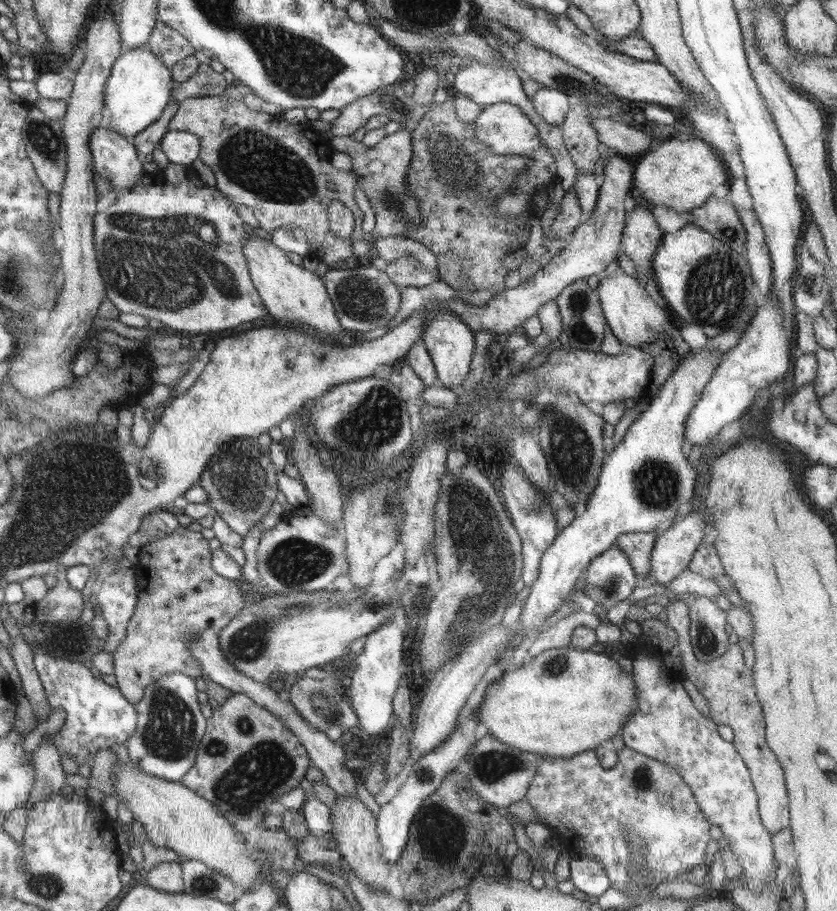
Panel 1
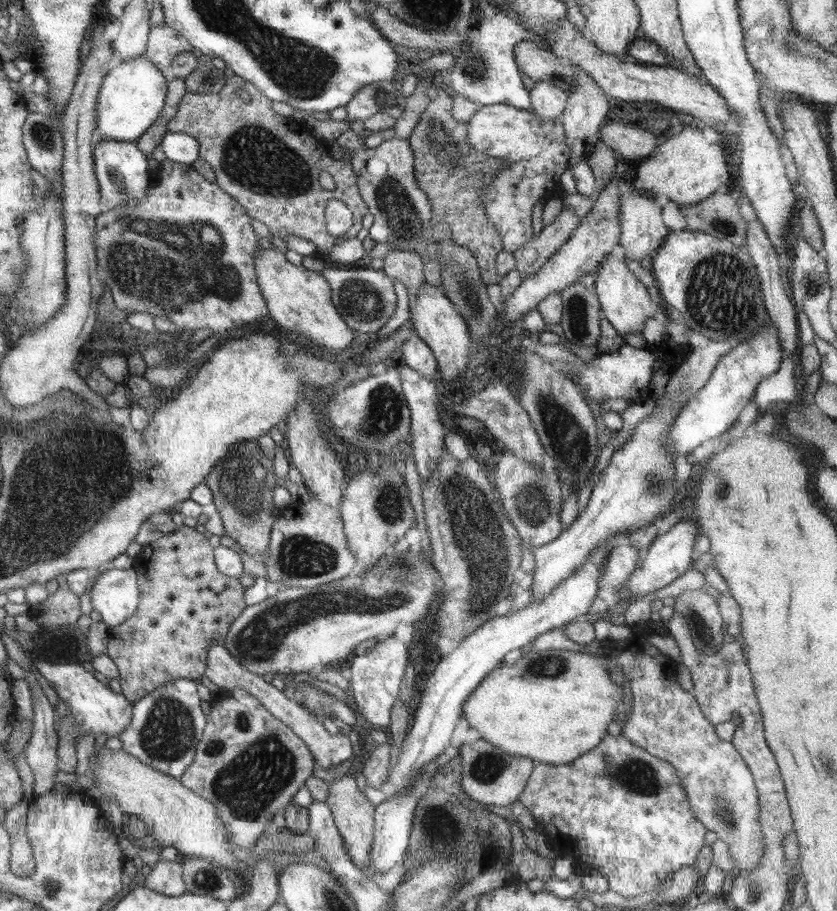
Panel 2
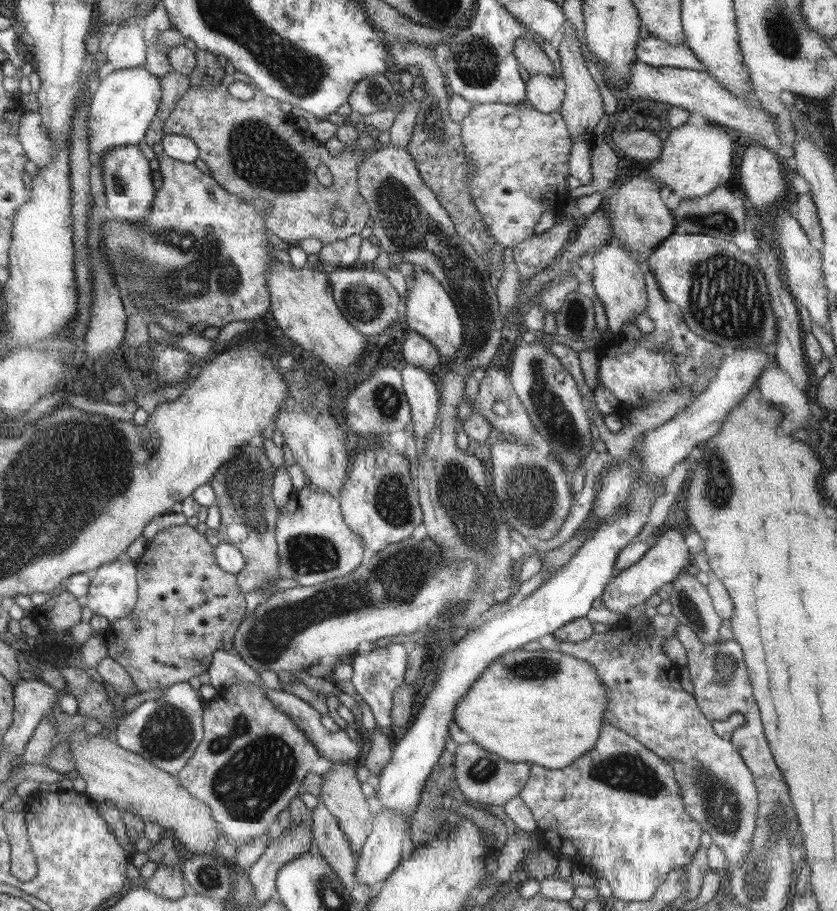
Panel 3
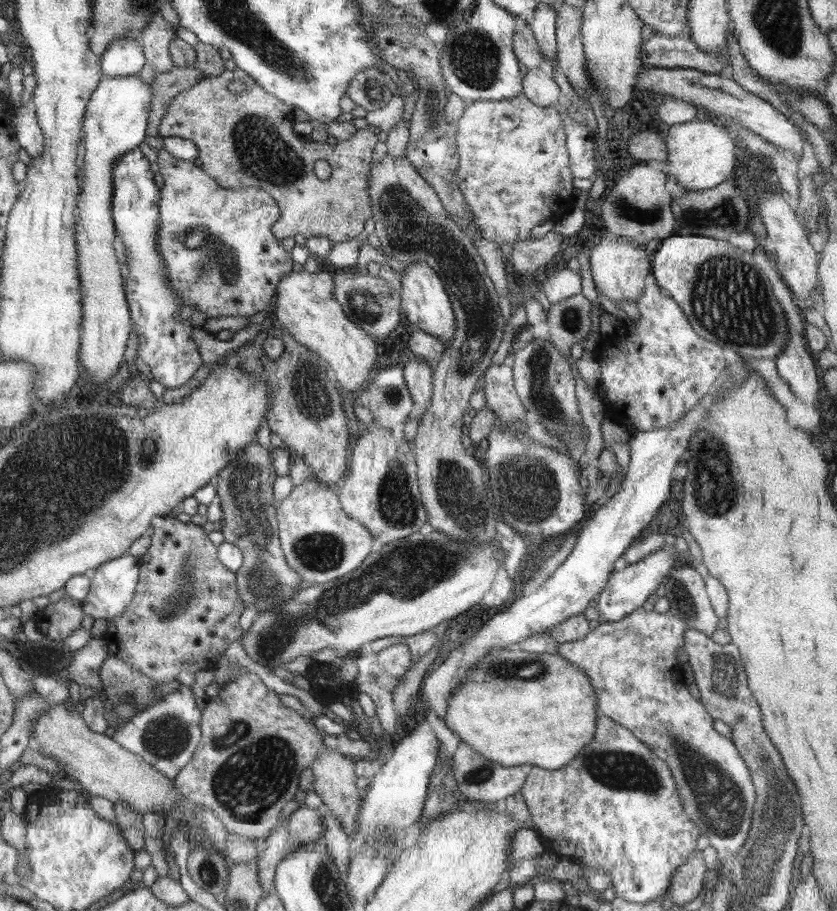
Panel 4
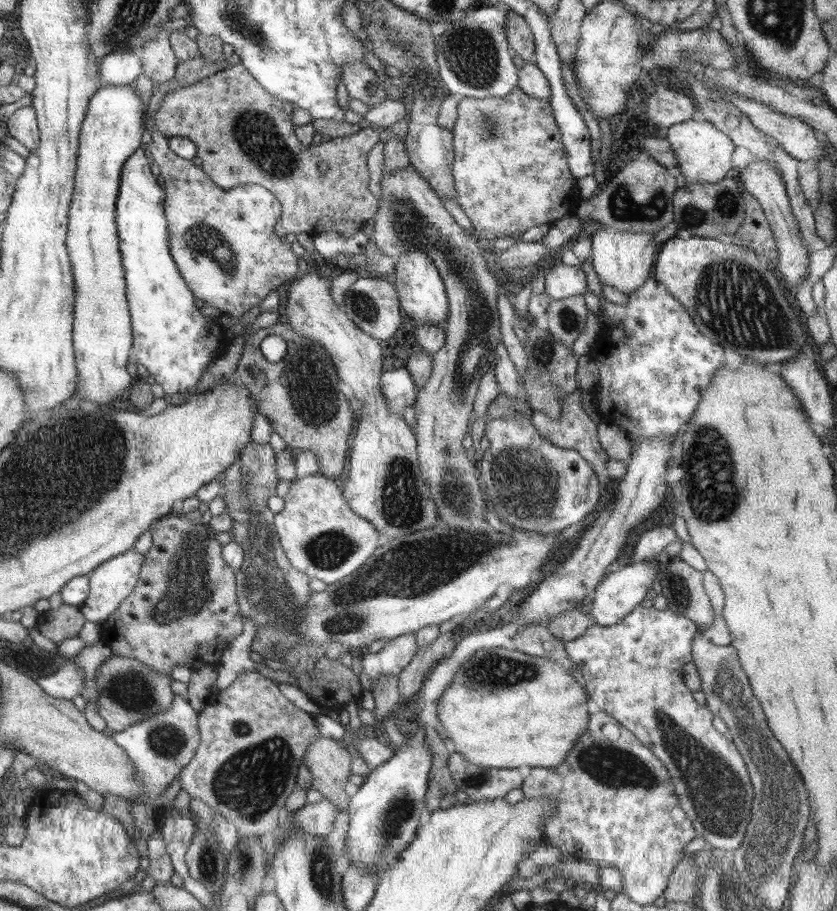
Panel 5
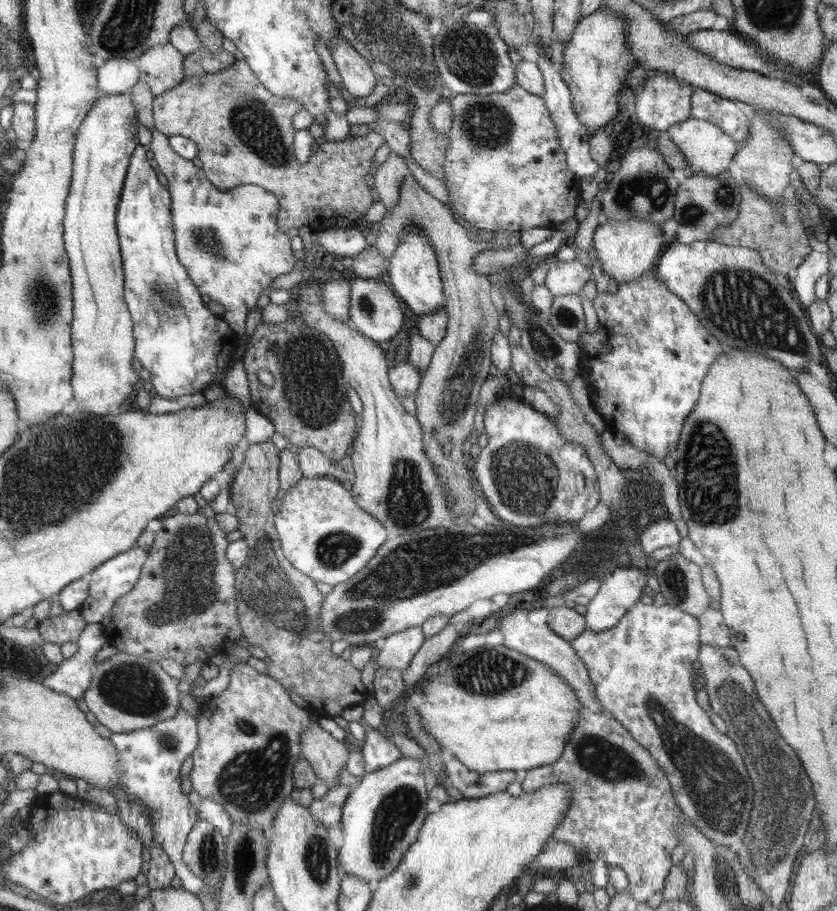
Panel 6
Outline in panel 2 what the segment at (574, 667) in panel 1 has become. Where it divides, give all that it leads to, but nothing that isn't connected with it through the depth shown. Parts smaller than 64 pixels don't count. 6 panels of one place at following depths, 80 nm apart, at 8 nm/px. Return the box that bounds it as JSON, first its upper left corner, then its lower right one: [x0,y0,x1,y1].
[464,648,622,765]

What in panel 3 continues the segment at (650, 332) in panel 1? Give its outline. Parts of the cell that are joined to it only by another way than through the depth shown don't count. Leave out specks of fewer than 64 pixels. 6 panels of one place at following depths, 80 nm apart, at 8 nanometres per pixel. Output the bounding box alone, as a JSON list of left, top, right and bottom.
[592,243,648,332]

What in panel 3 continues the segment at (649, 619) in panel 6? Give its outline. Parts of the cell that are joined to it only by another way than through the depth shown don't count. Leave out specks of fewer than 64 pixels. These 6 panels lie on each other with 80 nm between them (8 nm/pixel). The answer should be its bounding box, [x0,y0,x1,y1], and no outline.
[559,614,759,865]

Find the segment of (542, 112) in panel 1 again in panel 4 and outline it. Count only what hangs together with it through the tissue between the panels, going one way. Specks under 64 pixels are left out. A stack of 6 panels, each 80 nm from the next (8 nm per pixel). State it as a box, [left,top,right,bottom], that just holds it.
[522,69,564,107]

